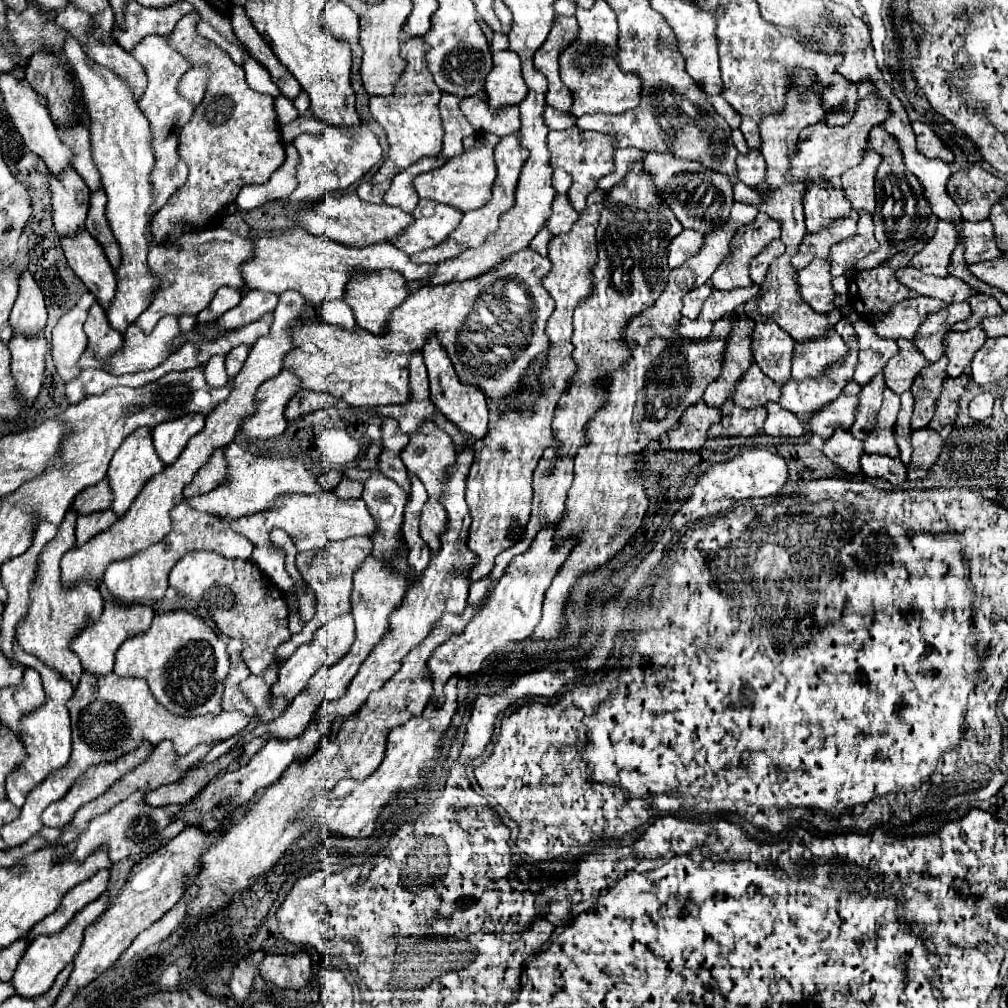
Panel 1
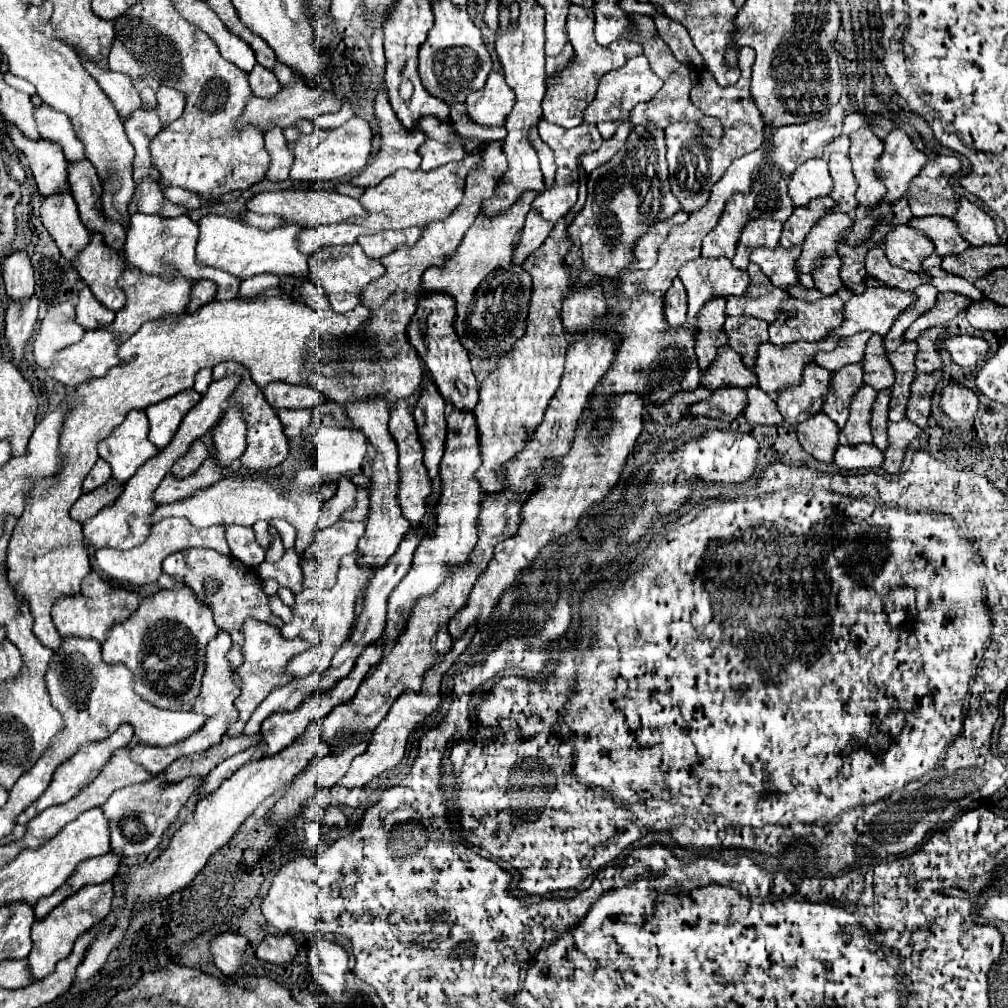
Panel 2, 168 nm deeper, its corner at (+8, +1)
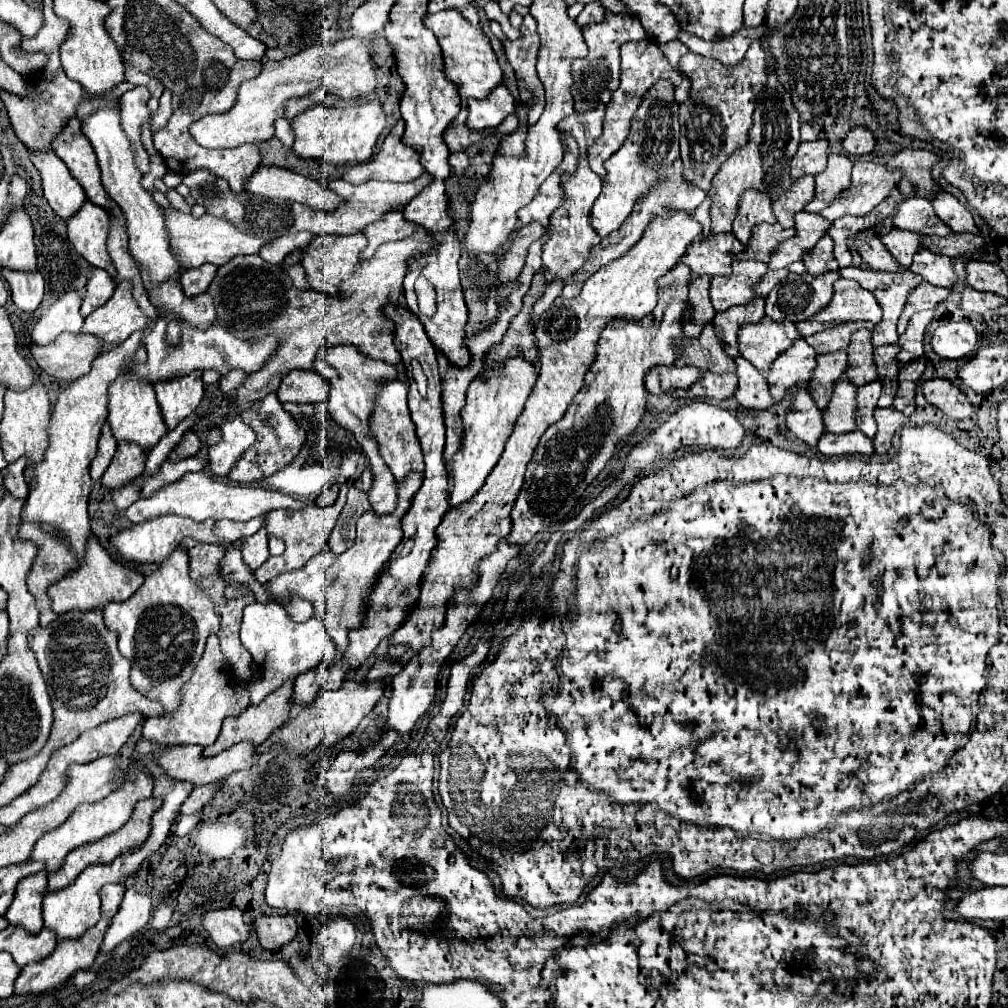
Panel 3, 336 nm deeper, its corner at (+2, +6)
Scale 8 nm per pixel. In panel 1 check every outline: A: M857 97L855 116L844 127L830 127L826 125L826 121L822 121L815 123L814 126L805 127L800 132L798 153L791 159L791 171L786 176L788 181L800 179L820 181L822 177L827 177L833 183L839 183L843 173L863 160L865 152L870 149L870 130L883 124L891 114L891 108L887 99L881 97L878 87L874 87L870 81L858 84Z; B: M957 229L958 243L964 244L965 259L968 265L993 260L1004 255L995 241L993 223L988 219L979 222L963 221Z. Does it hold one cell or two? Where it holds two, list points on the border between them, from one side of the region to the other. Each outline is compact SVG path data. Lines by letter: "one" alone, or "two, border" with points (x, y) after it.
A: one
B: one

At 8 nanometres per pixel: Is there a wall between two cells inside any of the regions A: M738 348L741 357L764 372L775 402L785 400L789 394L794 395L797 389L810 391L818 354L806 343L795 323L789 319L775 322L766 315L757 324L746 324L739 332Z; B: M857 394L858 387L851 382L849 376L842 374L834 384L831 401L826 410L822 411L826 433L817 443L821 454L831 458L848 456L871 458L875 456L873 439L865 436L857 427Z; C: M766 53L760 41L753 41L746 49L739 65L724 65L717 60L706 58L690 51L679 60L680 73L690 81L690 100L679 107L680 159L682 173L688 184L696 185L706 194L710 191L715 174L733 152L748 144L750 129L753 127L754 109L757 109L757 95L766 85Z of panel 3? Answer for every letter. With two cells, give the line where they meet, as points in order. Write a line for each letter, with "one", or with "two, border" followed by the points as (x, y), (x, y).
A: two, border (803, 339), (797, 339), (783, 351), (772, 362), (765, 373)
B: two, border (858, 431), (846, 431), (844, 433), (826, 432)
C: one

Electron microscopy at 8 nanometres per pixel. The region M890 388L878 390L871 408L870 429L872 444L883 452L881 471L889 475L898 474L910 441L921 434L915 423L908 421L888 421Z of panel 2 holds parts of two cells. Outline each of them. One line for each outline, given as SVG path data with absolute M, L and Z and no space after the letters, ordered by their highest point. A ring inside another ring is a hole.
M890 388L878 390L871 408L870 429L872 444L881 452L888 447L887 421Z
M906 418L898 422L887 421L887 434L888 447L883 452L884 460L881 471L889 475L898 474L910 441L921 434L921 429Z

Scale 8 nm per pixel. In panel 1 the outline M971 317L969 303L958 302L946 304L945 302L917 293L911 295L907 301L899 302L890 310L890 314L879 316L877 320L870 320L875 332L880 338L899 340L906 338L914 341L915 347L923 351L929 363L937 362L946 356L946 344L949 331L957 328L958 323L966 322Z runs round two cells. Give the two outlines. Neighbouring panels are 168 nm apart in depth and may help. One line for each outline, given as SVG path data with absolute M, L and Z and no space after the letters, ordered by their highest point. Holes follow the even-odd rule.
M914 293L907 301L894 305L890 314L879 316L877 320L870 320L870 323L880 338L895 341L906 338L914 341L926 316L939 312L939 309L945 309L947 305L937 298Z
M966 302L951 303L939 312L929 313L915 336L915 347L923 351L929 363L939 361L946 356L949 331L970 317L971 308Z

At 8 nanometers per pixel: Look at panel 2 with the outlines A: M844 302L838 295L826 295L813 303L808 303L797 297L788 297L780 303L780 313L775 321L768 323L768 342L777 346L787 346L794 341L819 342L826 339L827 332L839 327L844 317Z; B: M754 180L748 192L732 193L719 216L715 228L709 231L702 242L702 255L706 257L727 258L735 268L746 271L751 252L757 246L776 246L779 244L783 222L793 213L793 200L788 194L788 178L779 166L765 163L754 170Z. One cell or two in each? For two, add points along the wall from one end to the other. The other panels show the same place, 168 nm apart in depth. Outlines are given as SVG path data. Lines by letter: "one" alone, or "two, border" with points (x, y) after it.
A: one
B: two, border (782, 223), (773, 218), (751, 217), (739, 231), (738, 241), (731, 259)

